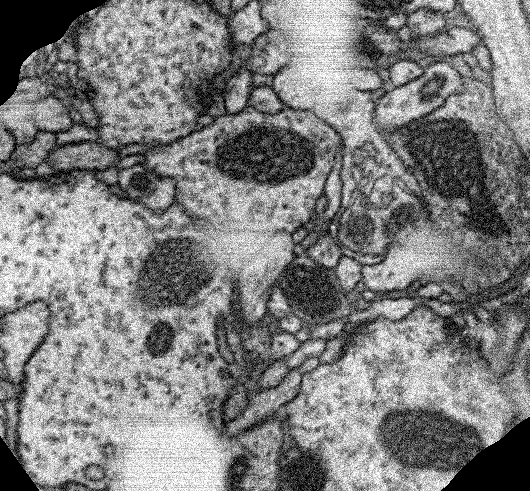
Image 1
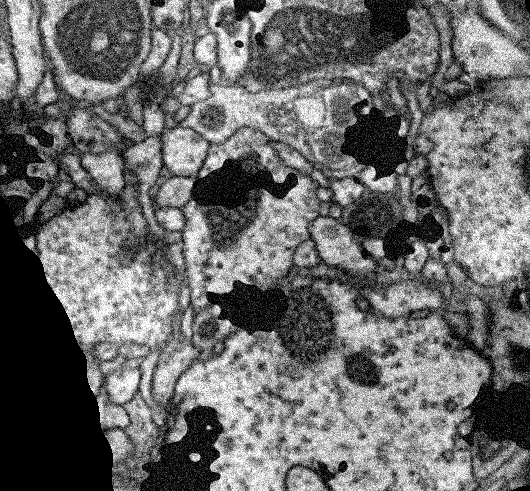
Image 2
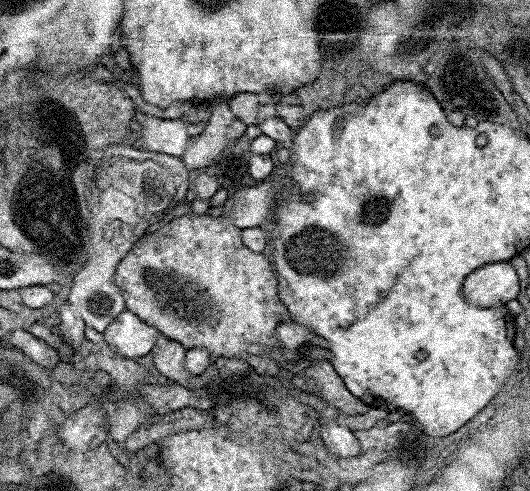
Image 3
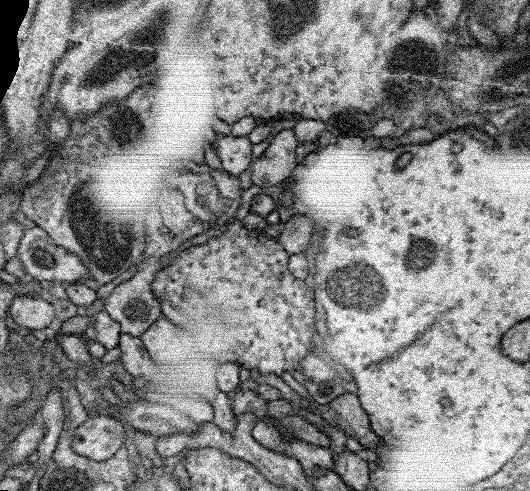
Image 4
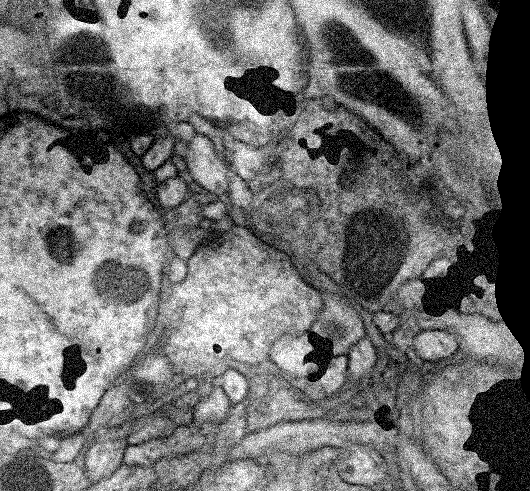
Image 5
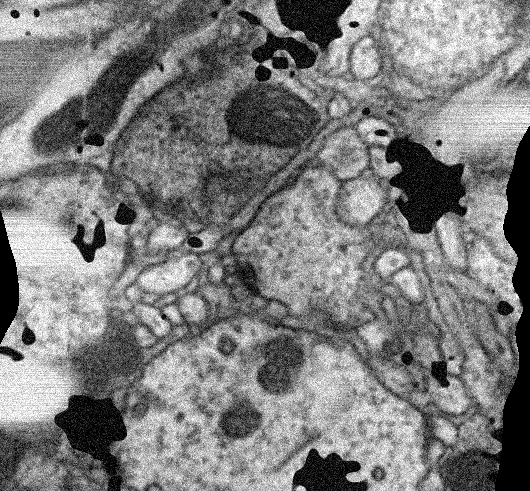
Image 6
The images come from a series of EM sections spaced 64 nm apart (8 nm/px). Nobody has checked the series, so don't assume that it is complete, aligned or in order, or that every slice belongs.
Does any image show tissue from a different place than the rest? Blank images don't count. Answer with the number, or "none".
none

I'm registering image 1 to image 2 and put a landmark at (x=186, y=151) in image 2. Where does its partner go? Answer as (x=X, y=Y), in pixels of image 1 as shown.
(x=298, y=92)

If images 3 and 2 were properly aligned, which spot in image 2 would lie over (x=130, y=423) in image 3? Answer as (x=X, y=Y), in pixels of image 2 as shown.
(x=100, y=171)

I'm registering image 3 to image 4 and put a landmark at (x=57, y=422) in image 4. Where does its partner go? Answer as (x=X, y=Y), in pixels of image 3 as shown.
(x=36, y=427)

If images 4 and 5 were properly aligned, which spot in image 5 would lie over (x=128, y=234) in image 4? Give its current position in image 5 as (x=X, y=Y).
(x=351, y=256)

